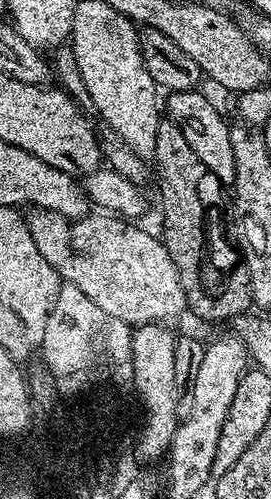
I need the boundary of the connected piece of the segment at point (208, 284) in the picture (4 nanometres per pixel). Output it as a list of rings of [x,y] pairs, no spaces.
[[[169,117],[160,122],[157,129],[157,145],[153,156],[154,174],[159,174],[159,183],[163,186],[163,227],[161,238],[169,257],[179,270],[183,280],[183,289],[187,293],[190,314],[199,319],[231,319],[242,313],[246,307],[252,306],[250,275],[246,265],[240,258],[240,248],[233,242],[229,234],[229,207],[223,204],[225,184],[193,153],[189,141],[185,141],[185,133]]]

